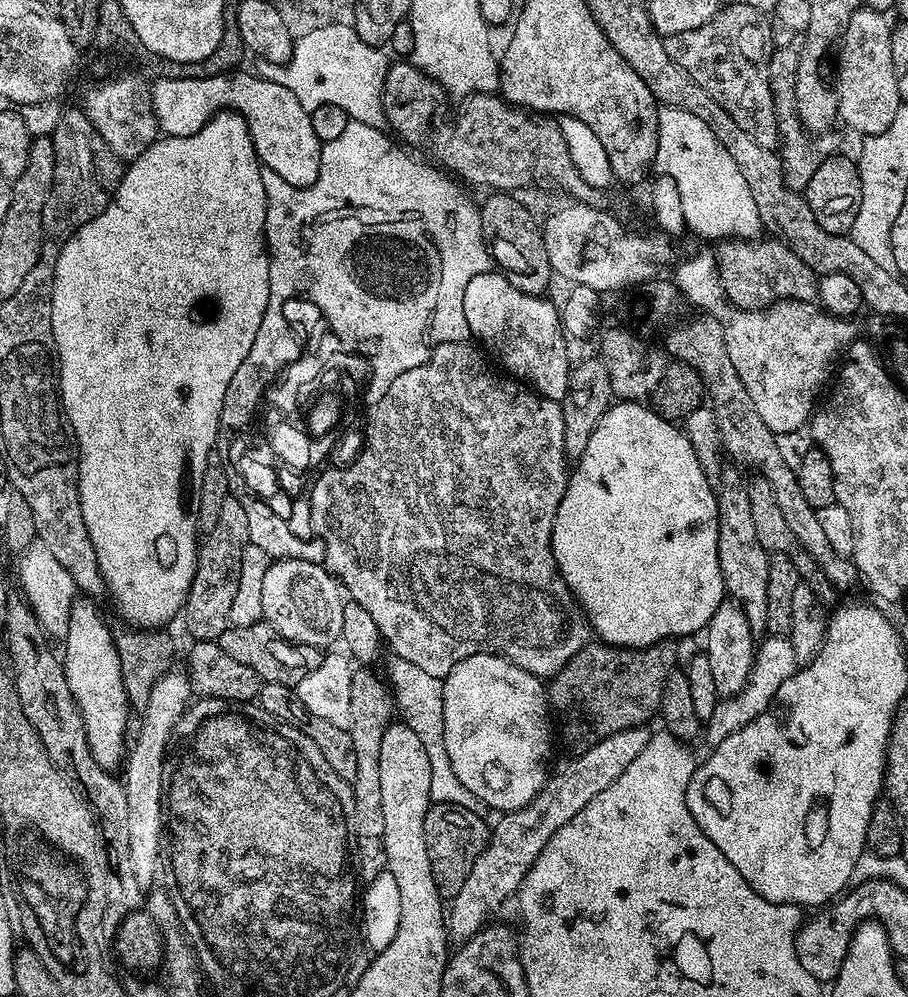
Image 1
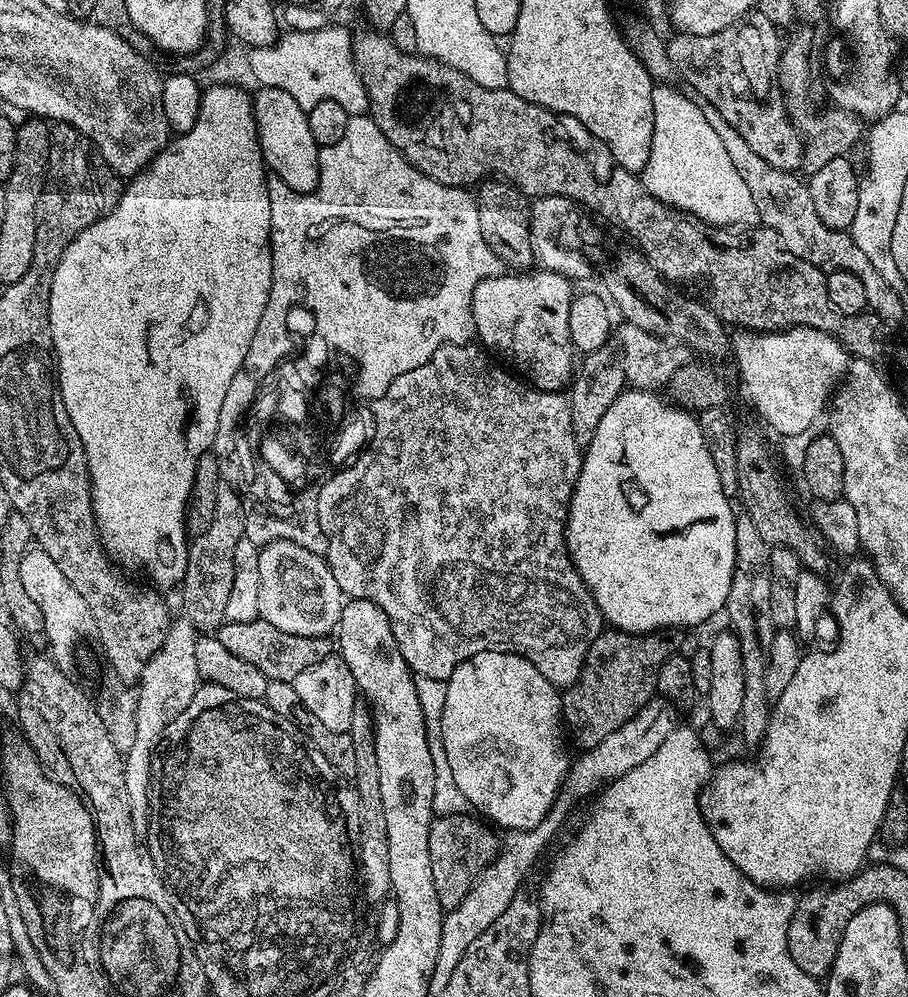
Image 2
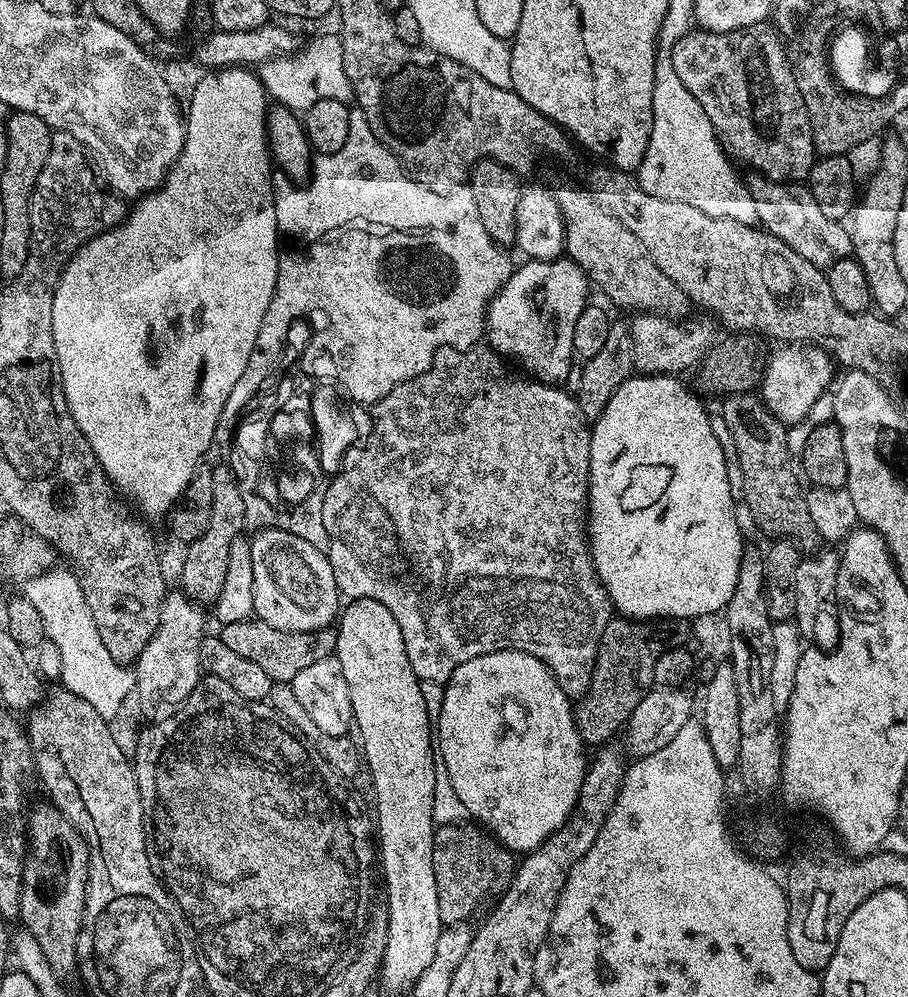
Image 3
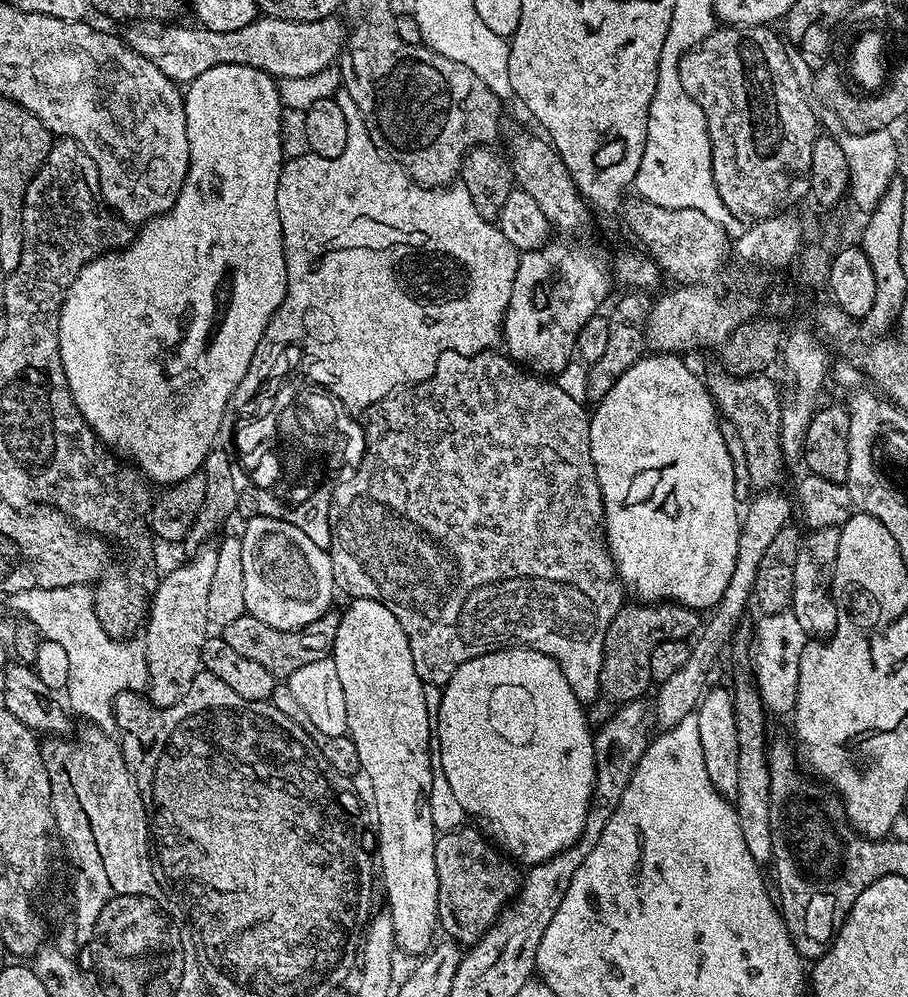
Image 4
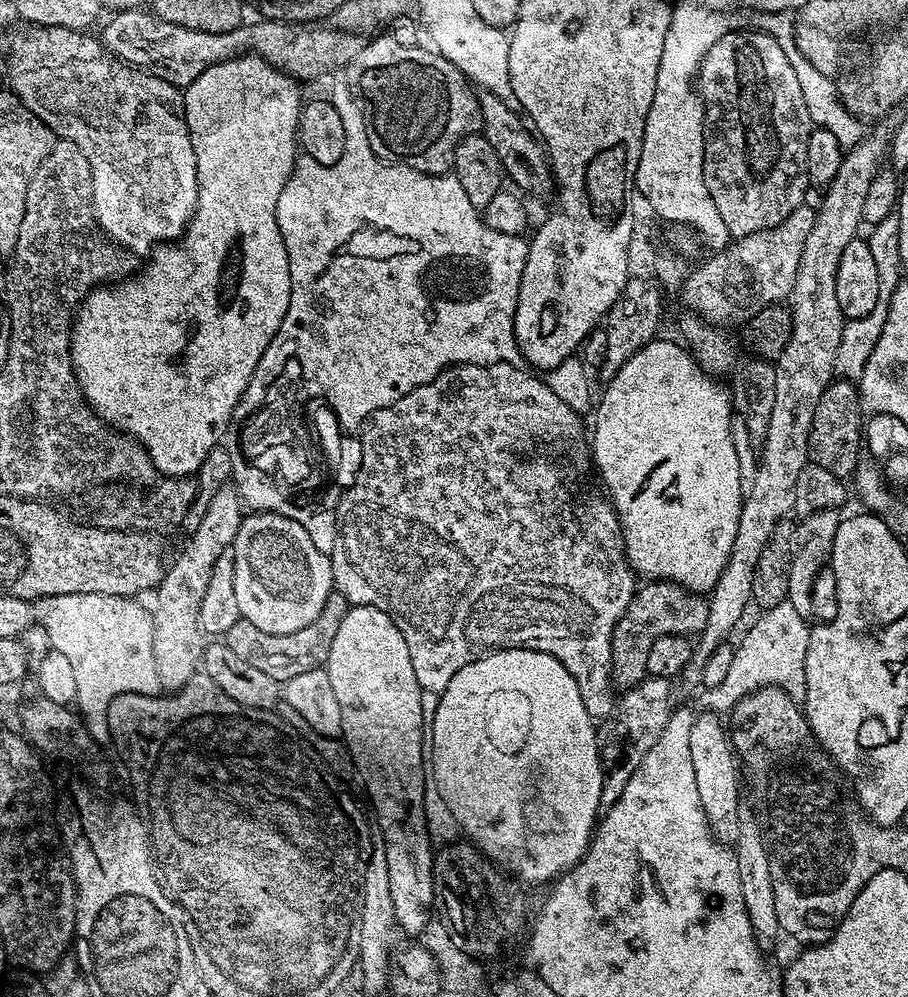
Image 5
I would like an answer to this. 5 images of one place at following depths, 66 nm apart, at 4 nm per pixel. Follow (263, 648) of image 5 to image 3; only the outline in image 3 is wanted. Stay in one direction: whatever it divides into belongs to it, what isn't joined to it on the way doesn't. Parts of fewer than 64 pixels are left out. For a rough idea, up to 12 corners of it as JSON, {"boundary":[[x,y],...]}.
{"boundary":[[249,618],[218,632],[274,682],[333,655],[336,628],[283,632]]}

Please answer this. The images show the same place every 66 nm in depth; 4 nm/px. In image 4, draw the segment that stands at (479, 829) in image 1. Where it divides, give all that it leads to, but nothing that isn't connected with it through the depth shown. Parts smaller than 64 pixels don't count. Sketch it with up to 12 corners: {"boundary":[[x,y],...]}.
{"boundary":[[471,826],[439,833],[436,918],[461,946],[521,886]]}

